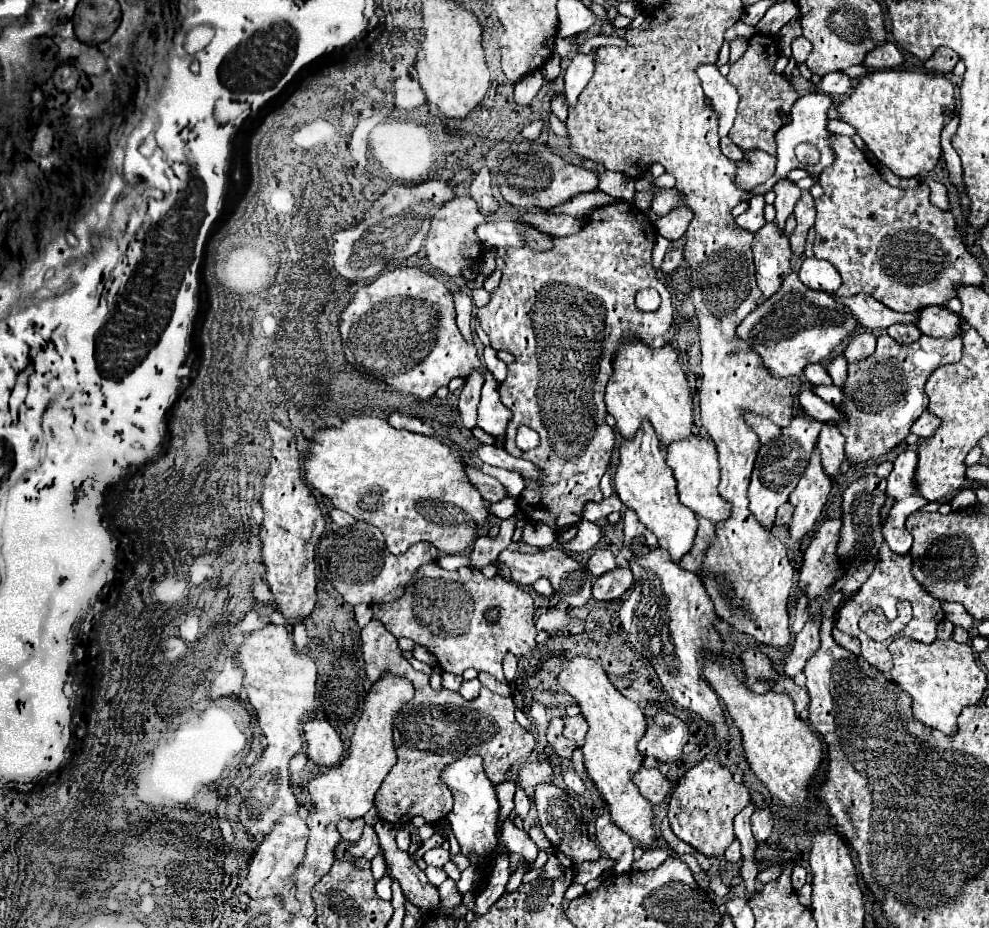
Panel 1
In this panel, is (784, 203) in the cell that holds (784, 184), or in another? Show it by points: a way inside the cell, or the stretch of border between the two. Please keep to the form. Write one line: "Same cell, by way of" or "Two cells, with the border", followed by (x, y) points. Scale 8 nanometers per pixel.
Same cell, by way of (787, 202)

